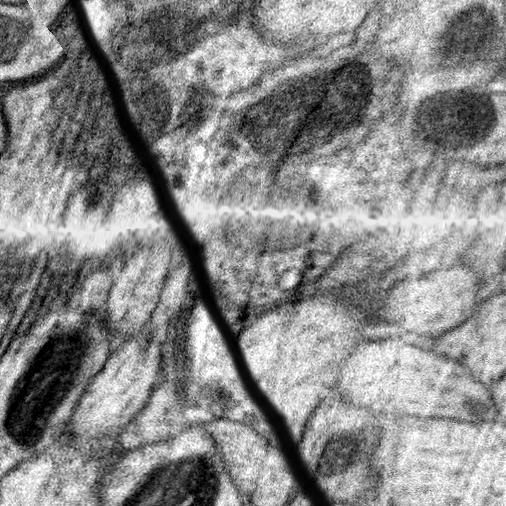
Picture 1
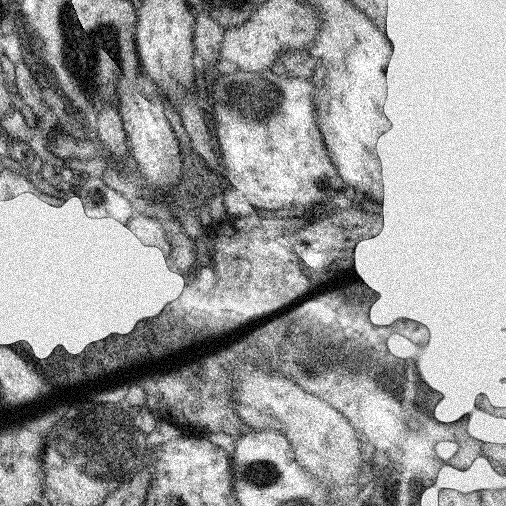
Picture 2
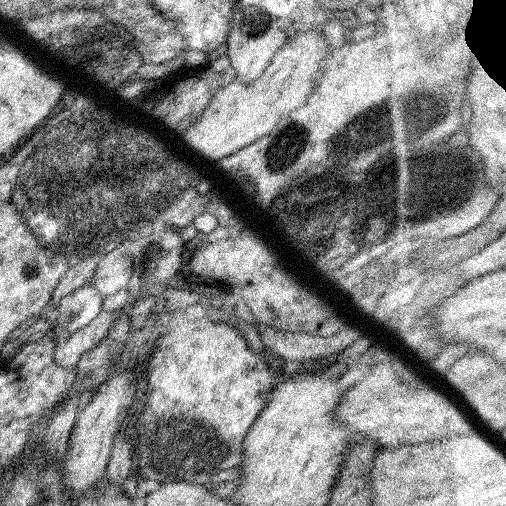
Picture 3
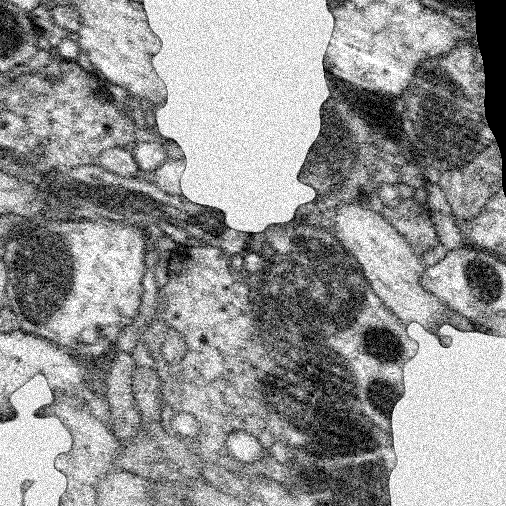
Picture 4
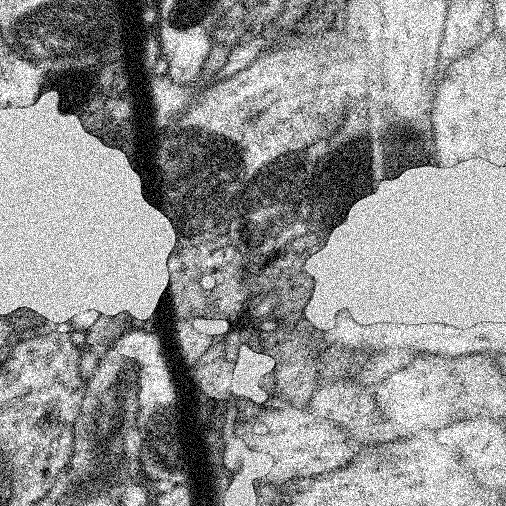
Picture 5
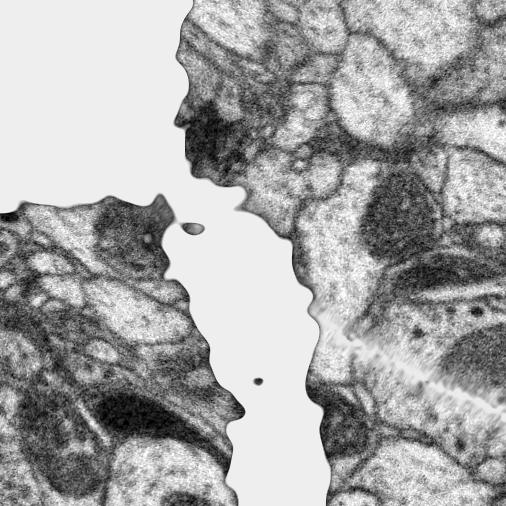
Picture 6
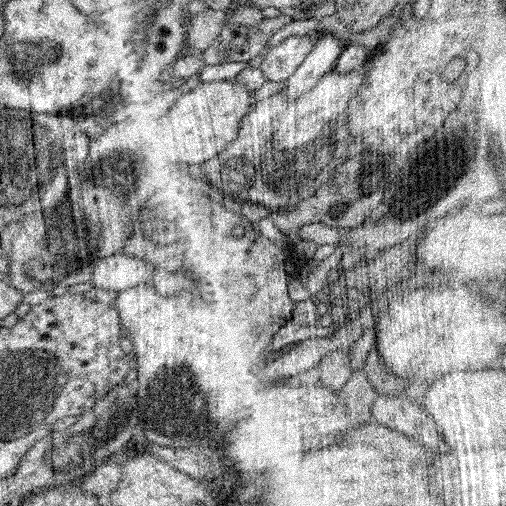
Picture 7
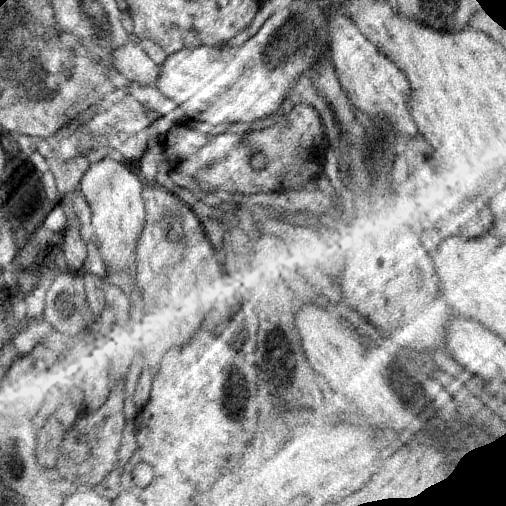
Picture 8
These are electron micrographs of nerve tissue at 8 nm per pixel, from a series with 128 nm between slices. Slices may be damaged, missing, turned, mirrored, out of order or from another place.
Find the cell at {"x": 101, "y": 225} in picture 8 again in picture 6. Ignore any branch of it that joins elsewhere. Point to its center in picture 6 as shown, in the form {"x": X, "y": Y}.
{"x": 133, "y": 315}

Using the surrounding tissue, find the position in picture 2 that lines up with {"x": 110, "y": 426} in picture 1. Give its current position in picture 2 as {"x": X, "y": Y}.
{"x": 174, "y": 49}

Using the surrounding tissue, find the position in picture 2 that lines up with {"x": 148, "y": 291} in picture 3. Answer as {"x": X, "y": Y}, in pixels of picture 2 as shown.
{"x": 165, "y": 208}

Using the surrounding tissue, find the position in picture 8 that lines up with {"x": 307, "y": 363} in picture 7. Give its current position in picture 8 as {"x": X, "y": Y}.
{"x": 370, "y": 162}

